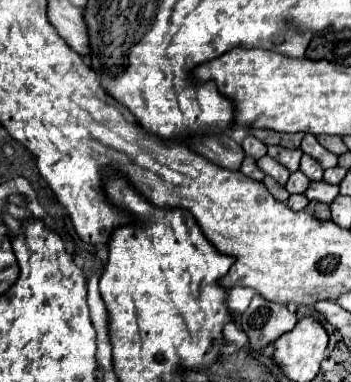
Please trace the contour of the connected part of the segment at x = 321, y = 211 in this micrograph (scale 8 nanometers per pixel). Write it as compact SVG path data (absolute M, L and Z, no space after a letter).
M309 201L309 205L305 207L305 211L307 211L309 215L317 217L317 219L323 219L323 221L331 219L331 215L329 215L329 205L325 205L325 203L315 203L315 201Z

